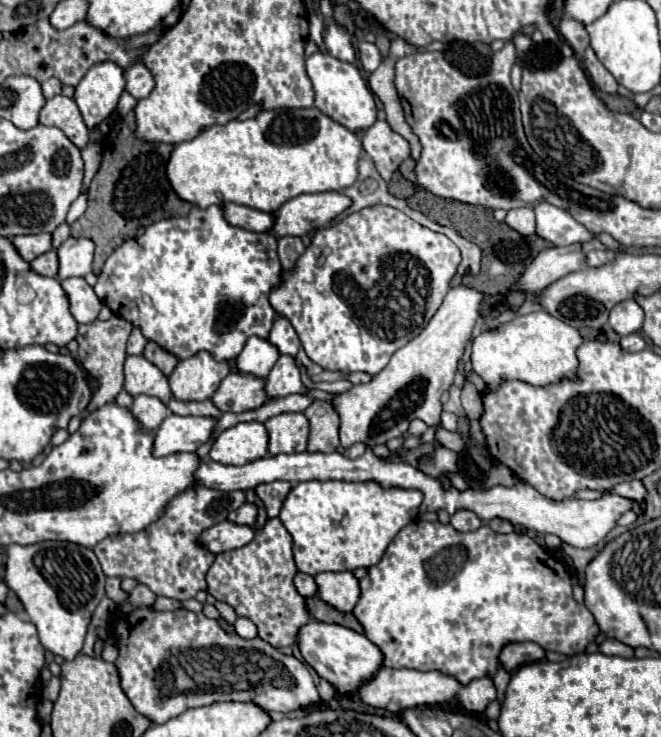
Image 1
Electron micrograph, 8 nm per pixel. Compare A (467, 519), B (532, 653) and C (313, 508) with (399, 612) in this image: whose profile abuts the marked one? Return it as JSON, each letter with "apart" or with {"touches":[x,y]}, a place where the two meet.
{"A":{"touches":[465,531]},"B":{"touches":[519,641]},"C":{"touches":[391,542]}}

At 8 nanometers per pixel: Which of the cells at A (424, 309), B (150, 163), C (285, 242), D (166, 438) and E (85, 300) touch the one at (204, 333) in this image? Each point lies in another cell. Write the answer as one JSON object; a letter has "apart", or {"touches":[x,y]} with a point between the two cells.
{"A":{"touches":[271,292]},"B":{"touches":[170,217]},"C":{"touches":[278,256]},"D":"apart","E":{"touches":[97,296]}}

